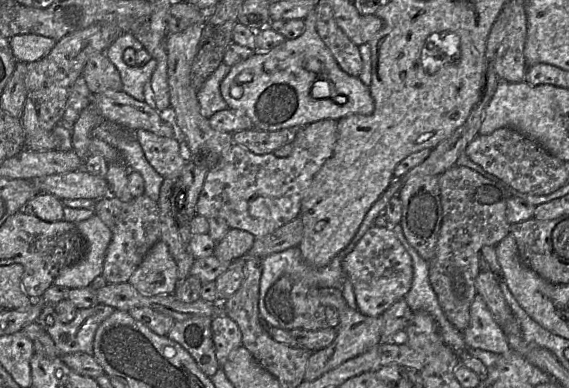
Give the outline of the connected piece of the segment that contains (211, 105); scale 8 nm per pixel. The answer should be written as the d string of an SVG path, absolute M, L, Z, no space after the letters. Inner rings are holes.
M222 60L198 91L201 113L206 118L210 118L216 112L229 109L228 104L221 95L220 84L230 72L230 69L231 66L223 63Z

